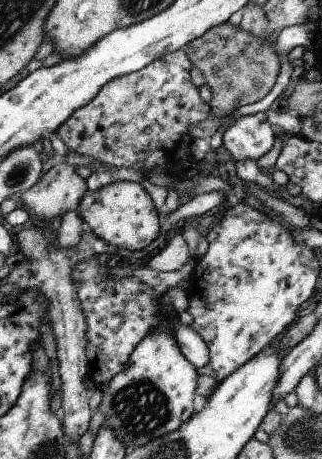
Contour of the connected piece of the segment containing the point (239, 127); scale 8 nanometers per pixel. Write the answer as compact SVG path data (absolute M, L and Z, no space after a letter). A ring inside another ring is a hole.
M265 111L247 116L238 116L224 134L221 144L232 160L258 160L272 148L274 132L267 122Z

